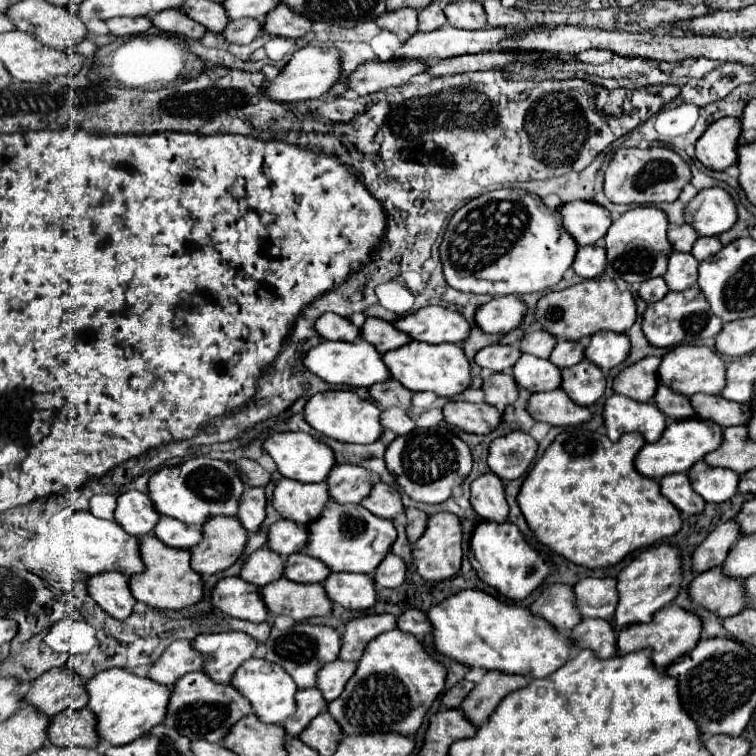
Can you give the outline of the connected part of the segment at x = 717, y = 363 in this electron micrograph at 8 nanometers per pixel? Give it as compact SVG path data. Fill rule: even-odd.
M678 345L672 351L668 351L662 357L660 369L658 369L660 381L674 391L692 397L694 393L710 393L716 395L726 387L726 367L724 361L718 353L710 351L708 347L698 347L698 345Z

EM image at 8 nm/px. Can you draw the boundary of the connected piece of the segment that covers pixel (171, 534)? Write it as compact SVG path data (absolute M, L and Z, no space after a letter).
M162 517L162 521L154 529L156 537L166 543L168 547L178 547L178 549L192 549L202 541L202 529L200 527L190 527L178 519L172 517Z

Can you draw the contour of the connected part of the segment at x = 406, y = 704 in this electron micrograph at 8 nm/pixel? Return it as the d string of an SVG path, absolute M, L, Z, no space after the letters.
M394 629L374 637L366 645L356 673L340 697L328 703L328 713L338 721L344 735L398 733L408 737L422 725L428 707L444 687L444 679L444 665L432 659L414 635Z

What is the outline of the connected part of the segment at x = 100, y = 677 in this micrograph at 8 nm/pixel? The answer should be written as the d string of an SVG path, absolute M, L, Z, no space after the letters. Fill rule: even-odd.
M108 669L96 673L86 685L88 689L88 707L96 715L96 733L100 745L128 745L138 739L142 733L148 733L152 727L164 721L166 705L170 699L170 689L148 679L136 677L126 669Z

